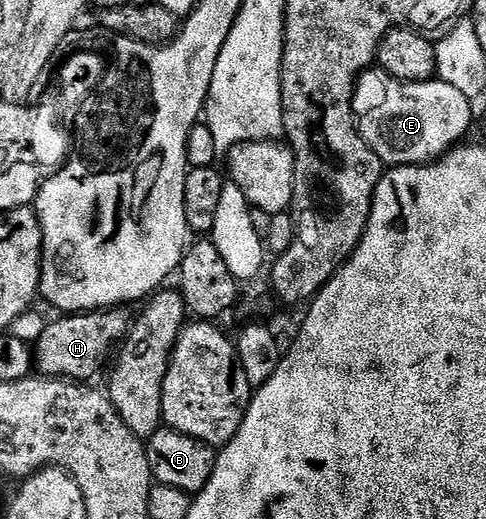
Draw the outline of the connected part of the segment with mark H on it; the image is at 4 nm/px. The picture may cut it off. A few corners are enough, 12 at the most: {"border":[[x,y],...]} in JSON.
{"border":[[124,307],[45,322],[34,367],[87,384],[128,336]]}

